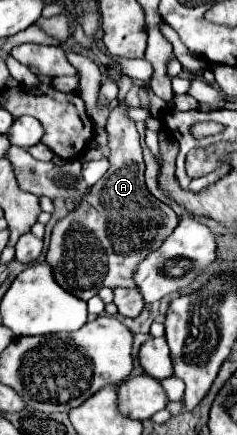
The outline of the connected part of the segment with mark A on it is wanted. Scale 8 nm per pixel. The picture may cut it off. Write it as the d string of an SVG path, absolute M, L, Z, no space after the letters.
M112 107L106 133L110 169L88 189L84 201L54 225L46 253L56 283L84 301L98 295L102 287L136 287L132 277L138 263L156 251L178 225L178 215L172 207L158 201L144 183L146 167L136 125L126 117L122 107Z

